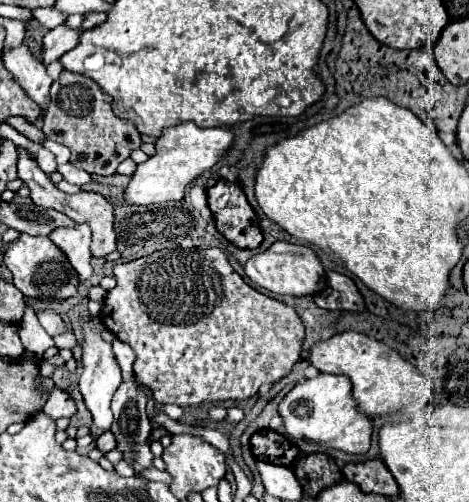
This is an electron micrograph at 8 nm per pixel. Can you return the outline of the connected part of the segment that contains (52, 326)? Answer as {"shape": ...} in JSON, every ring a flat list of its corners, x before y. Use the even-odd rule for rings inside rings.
{"shape":[[48,310,38,312,38,320,40,320,42,328,52,337,68,330,68,328,66,328,66,322,64,322,58,314,54,314,54,312,48,312]]}

